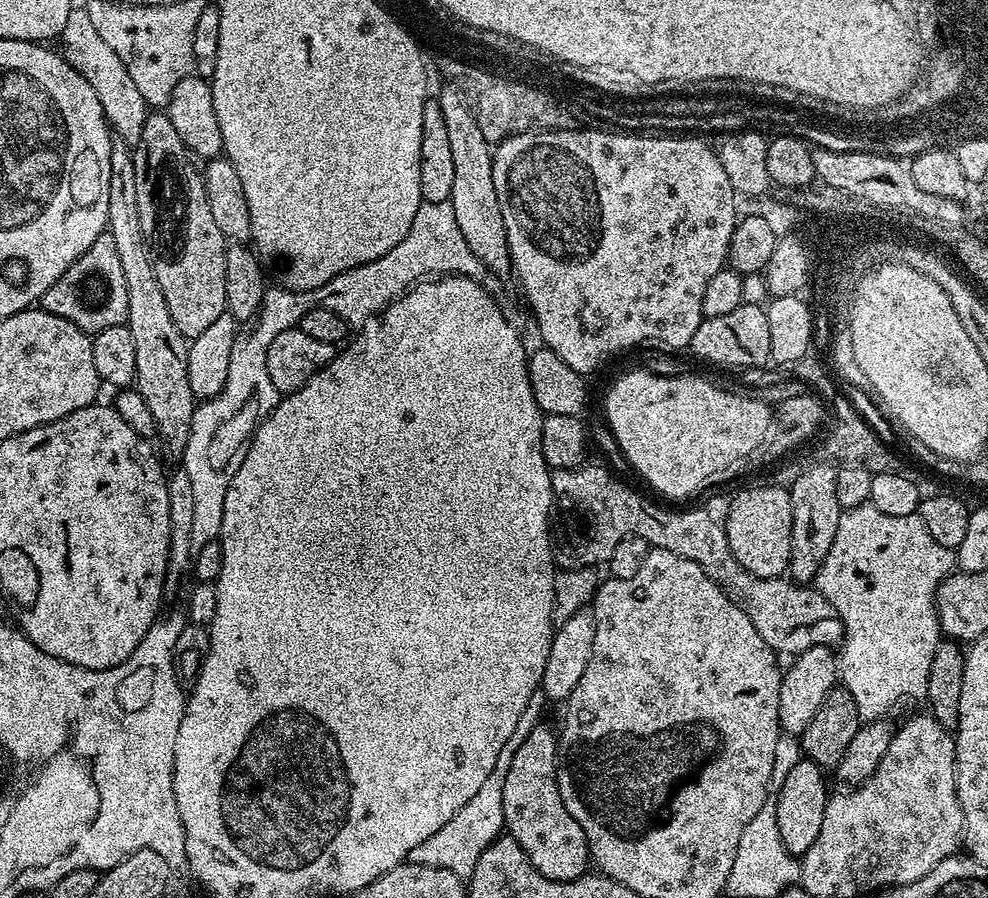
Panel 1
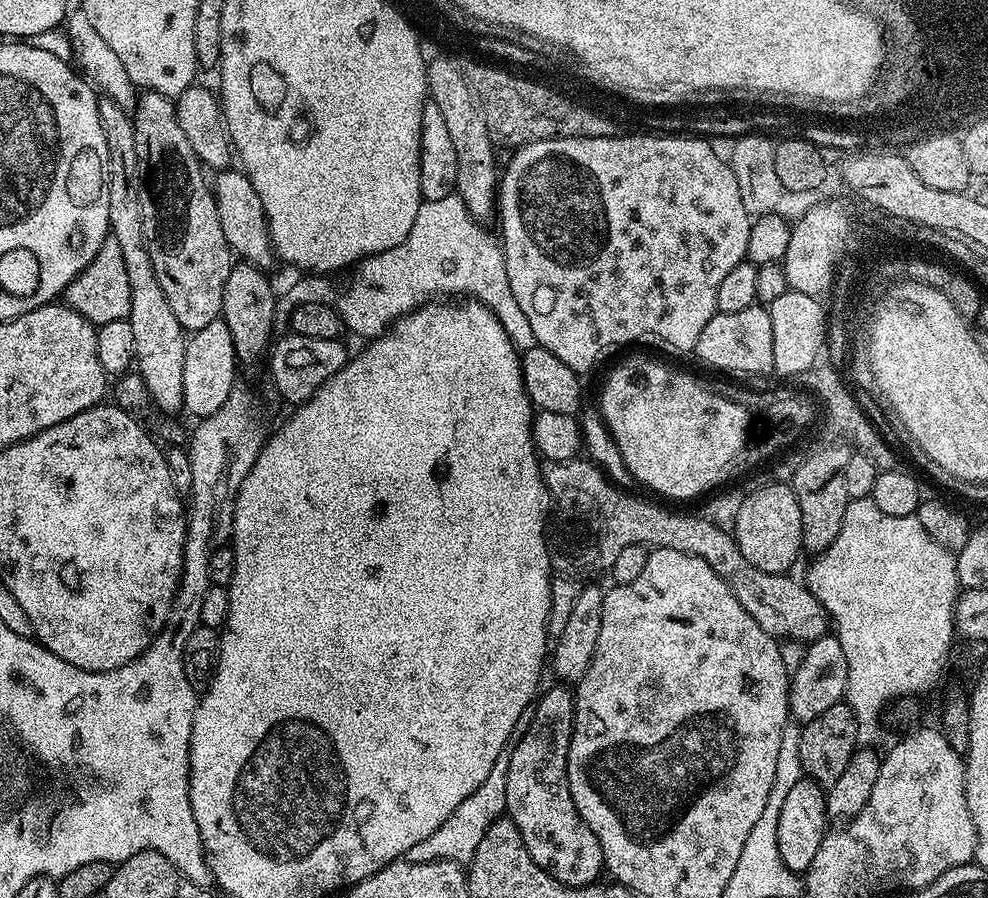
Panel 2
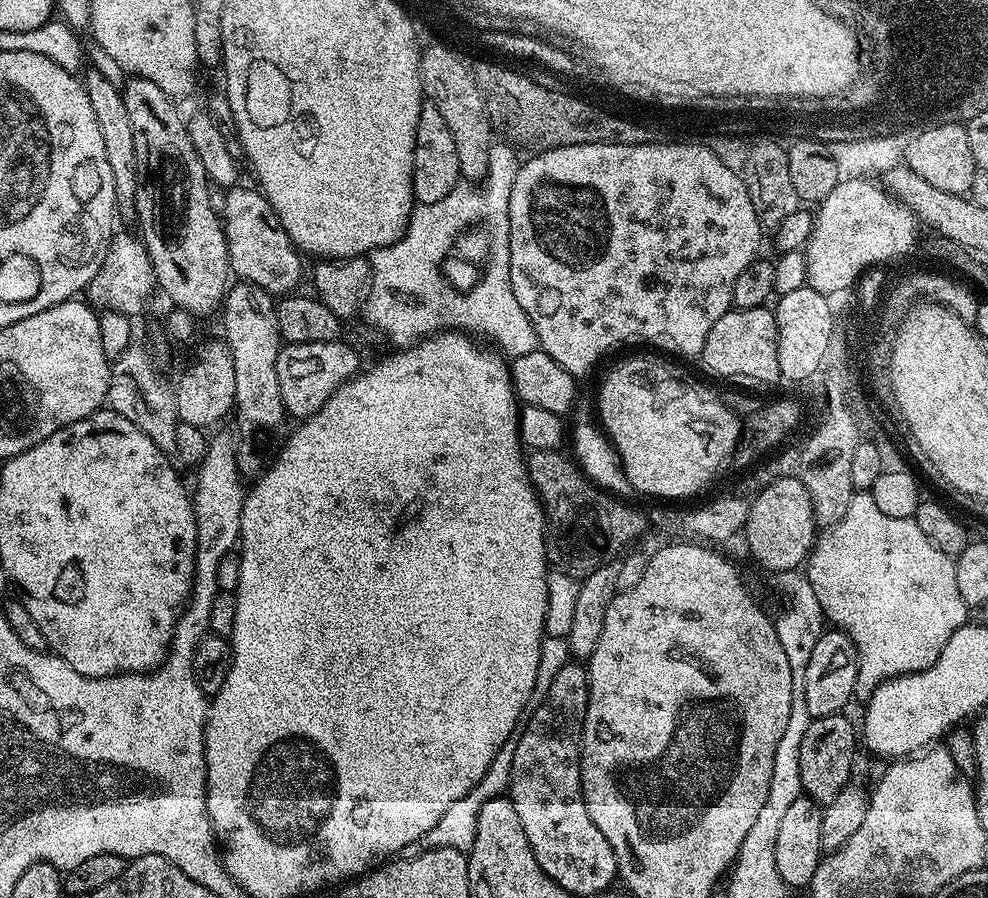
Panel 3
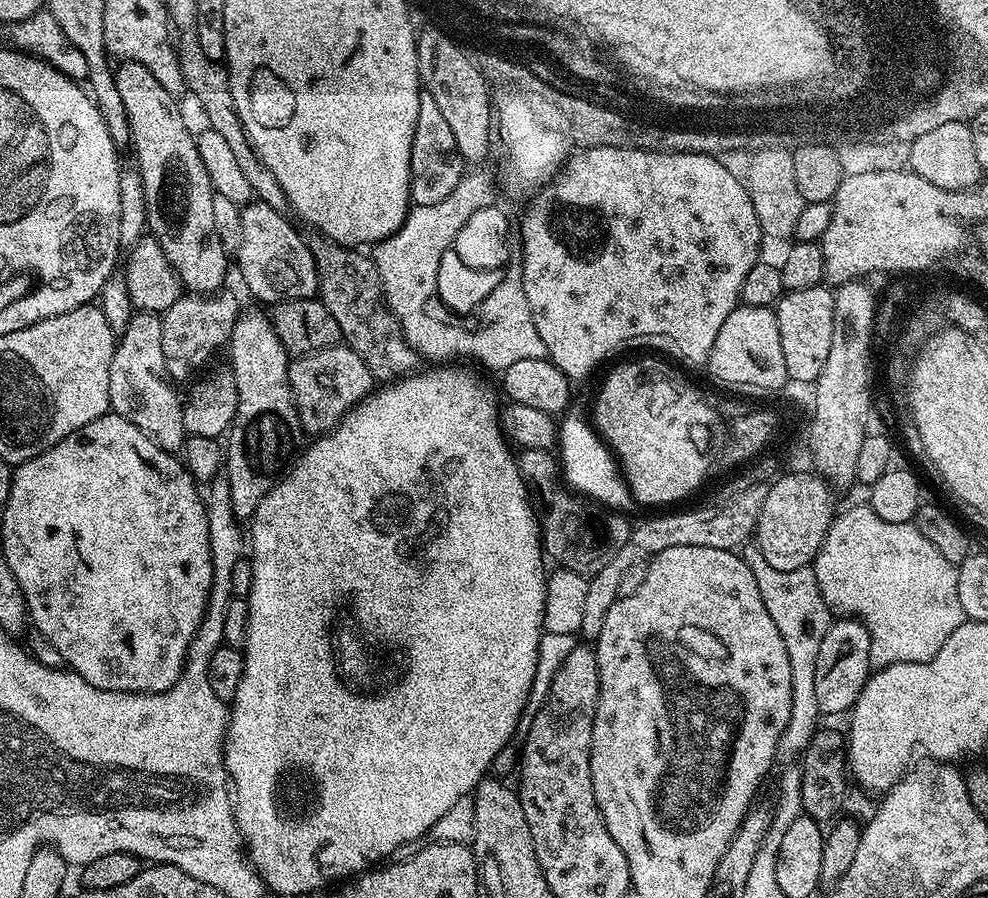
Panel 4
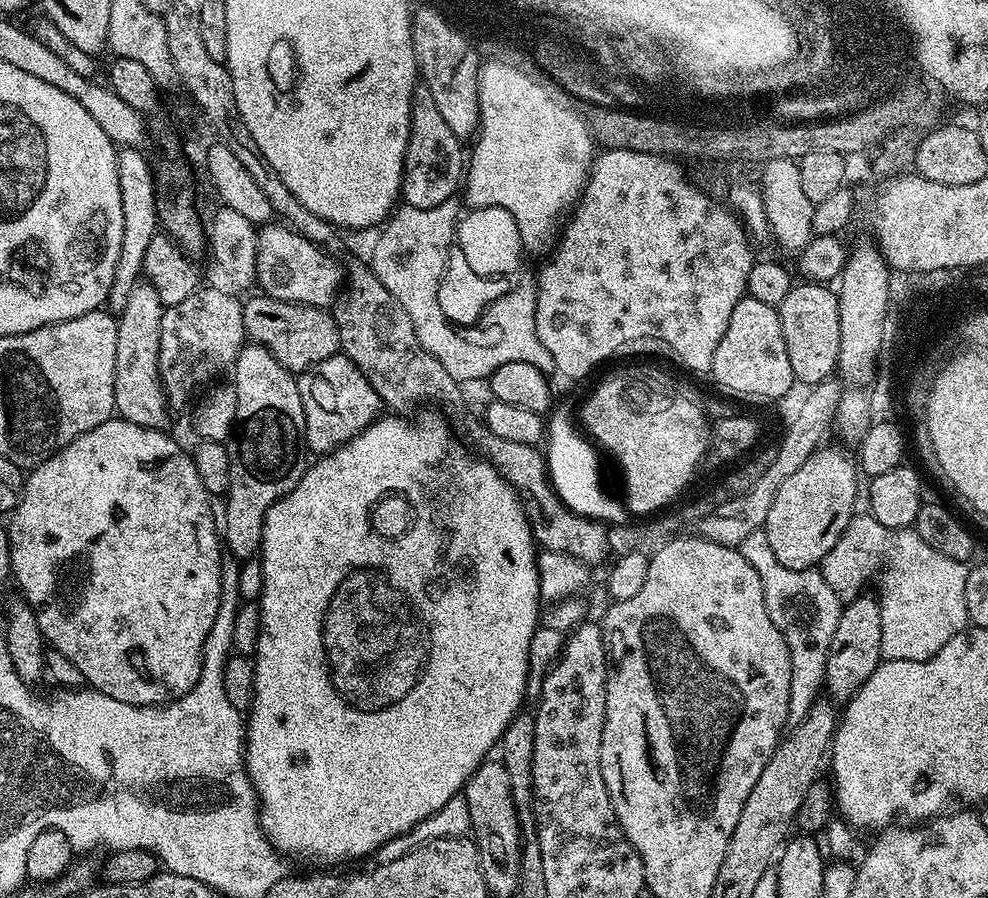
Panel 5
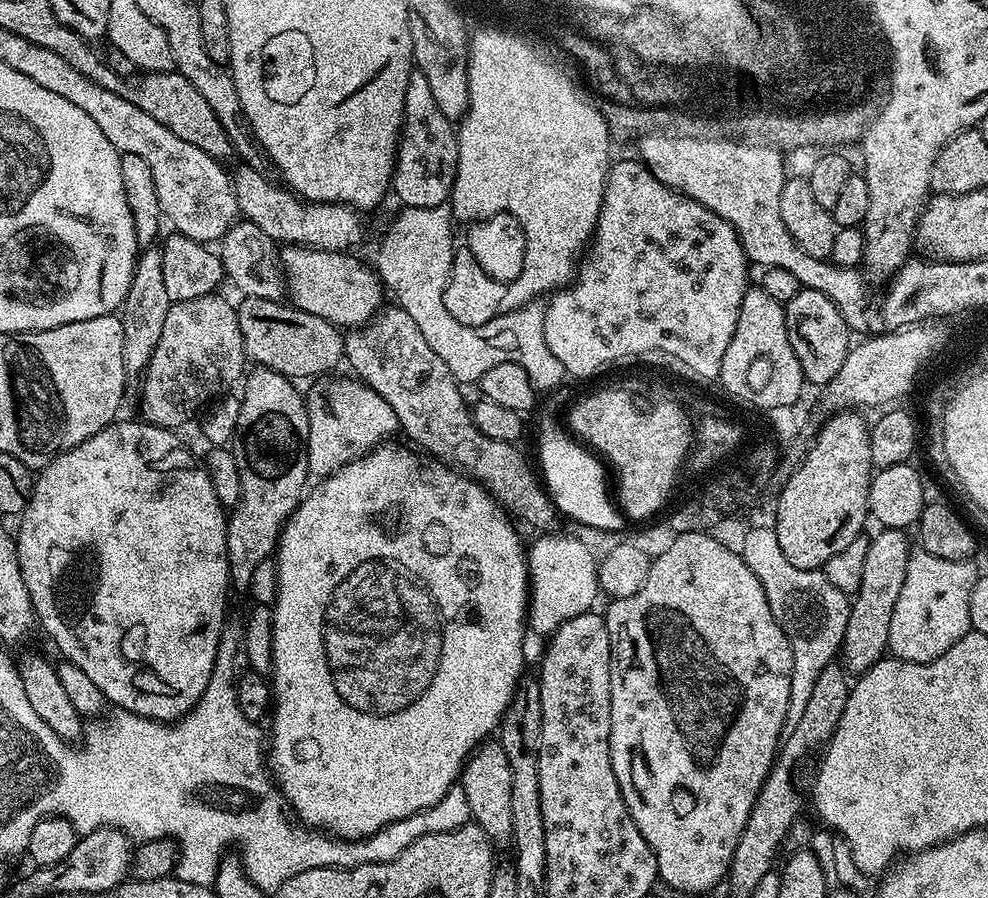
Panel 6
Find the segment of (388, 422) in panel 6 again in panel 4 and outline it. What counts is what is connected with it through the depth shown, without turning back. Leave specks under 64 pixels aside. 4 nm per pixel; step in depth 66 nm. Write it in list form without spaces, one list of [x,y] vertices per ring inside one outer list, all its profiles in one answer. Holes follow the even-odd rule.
[[[337,342],[329,346],[329,348],[315,348],[313,352],[306,352],[297,355],[288,366],[288,385],[292,388],[292,398],[296,406],[297,412],[305,429],[309,428],[312,434],[324,434],[329,431],[330,424],[324,420],[316,420],[324,411],[328,411],[328,416],[332,422],[339,421],[342,415],[342,408],[336,405],[336,400],[341,400],[344,406],[352,406],[369,395],[370,389],[373,387],[374,373],[366,366],[366,362],[353,350],[351,346],[345,346],[343,343]]]

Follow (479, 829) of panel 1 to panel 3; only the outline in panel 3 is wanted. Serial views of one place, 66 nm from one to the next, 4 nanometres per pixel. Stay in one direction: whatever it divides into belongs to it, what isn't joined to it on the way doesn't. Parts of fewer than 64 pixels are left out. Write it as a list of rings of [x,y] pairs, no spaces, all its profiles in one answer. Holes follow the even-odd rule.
[[[550,636],[545,637],[541,641],[538,676],[535,678],[534,690],[531,692],[526,706],[522,708],[522,713],[518,716],[518,721],[514,724],[510,737],[506,738],[506,742],[502,744],[502,749],[498,750],[494,762],[490,766],[490,770],[486,770],[482,782],[478,782],[478,786],[474,790],[470,790],[470,794],[466,794],[466,798],[454,802],[454,806],[450,806],[450,810],[446,810],[444,819],[438,822],[438,826],[434,826],[429,830],[421,840],[410,842],[410,846],[406,846],[400,852],[399,859],[418,858],[418,854],[428,852],[432,848],[453,848],[465,854],[472,849],[474,846],[474,834],[478,834],[478,816],[482,810],[482,806],[486,802],[493,800],[495,796],[504,796],[507,793],[518,743],[526,732],[526,727],[530,726],[530,718],[533,717],[533,713],[535,710],[538,710],[538,706],[545,700],[554,675],[558,674],[558,671],[561,670],[562,666],[569,663],[569,660],[570,650],[567,639],[556,639]]]

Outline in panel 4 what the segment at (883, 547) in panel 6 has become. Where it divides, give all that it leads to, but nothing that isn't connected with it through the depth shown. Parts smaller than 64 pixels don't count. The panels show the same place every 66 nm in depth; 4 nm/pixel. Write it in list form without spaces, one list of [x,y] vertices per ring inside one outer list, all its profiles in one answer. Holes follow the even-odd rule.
[[[840,618],[828,627],[814,666],[814,698],[818,698],[818,706],[825,717],[847,713],[856,705],[856,699],[870,677],[868,667],[871,664],[874,664],[874,644],[859,620]]]

